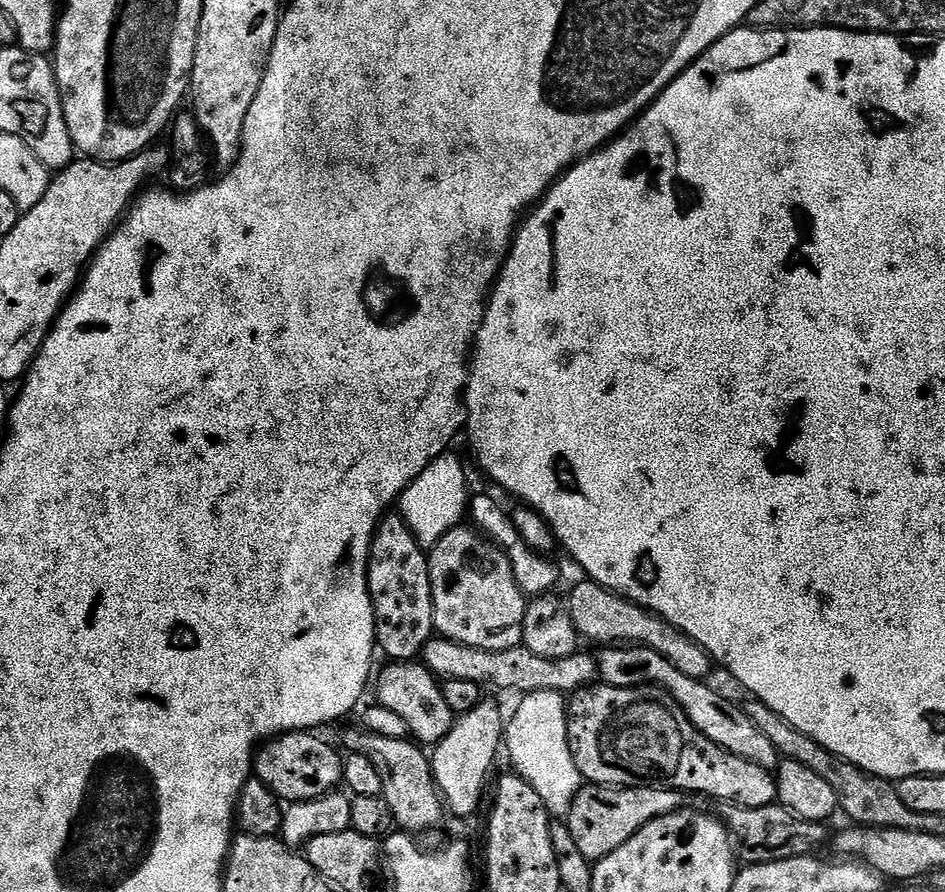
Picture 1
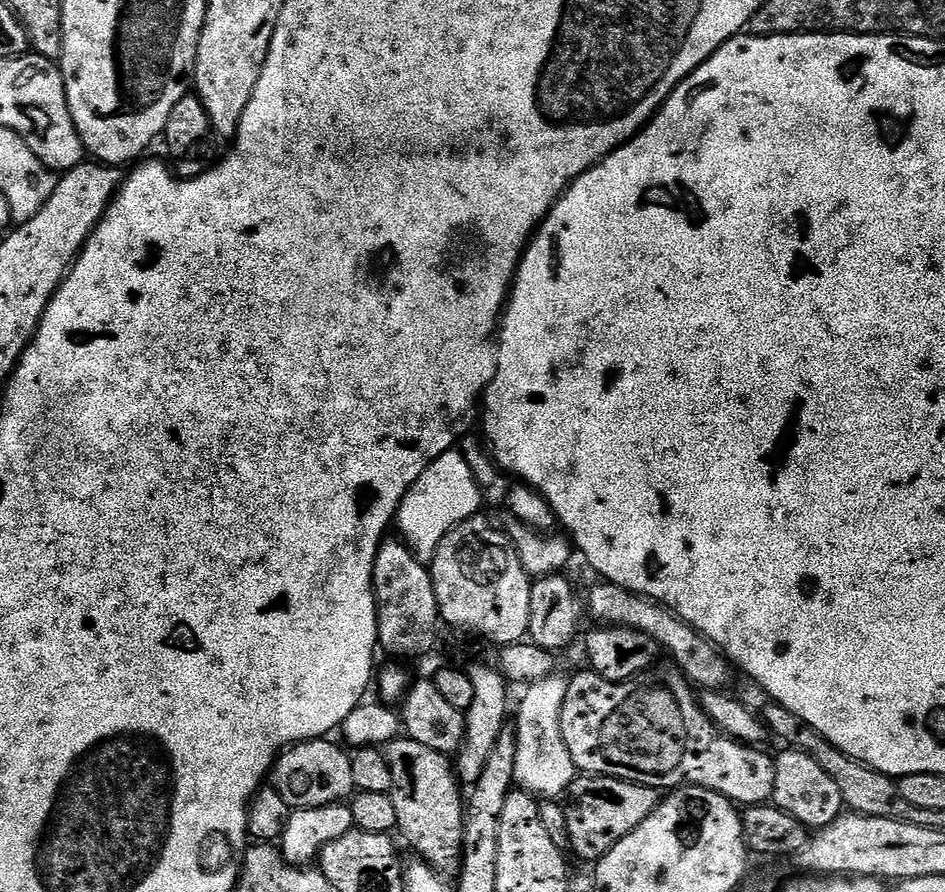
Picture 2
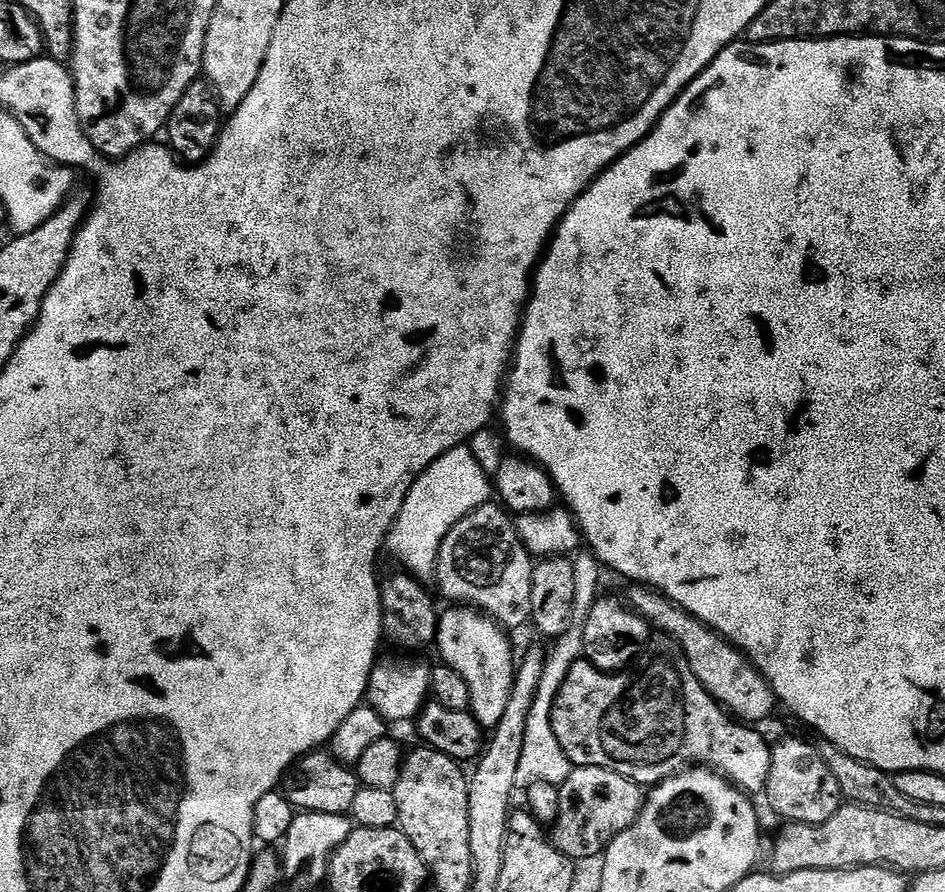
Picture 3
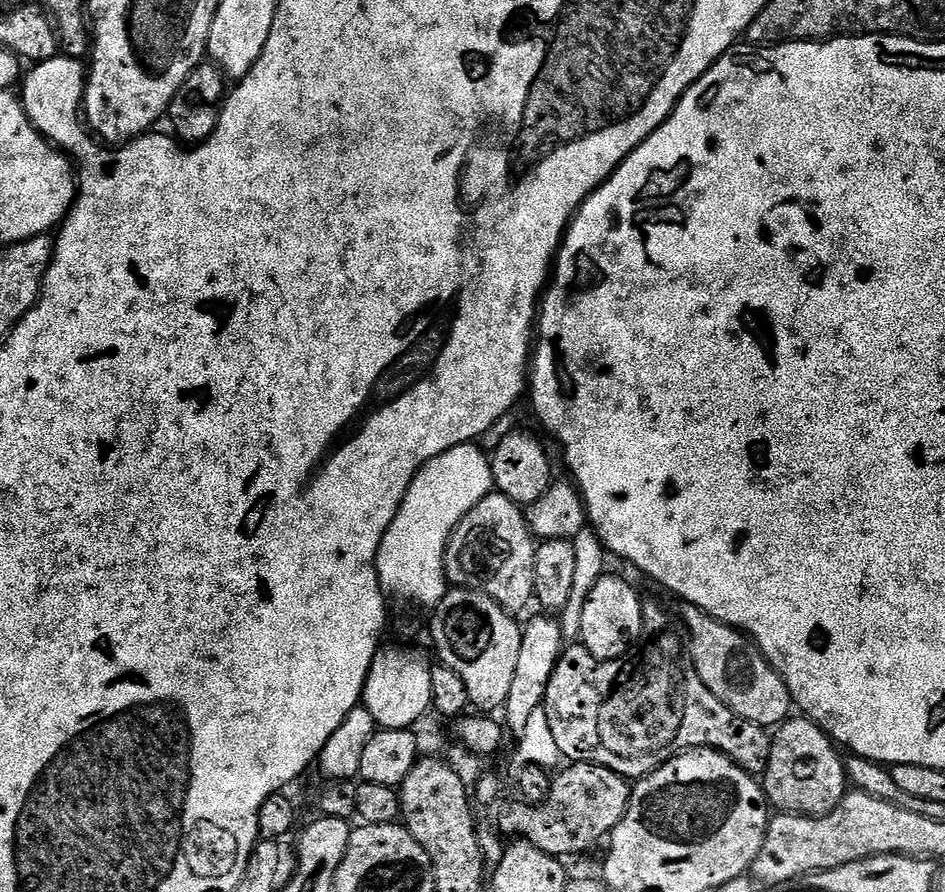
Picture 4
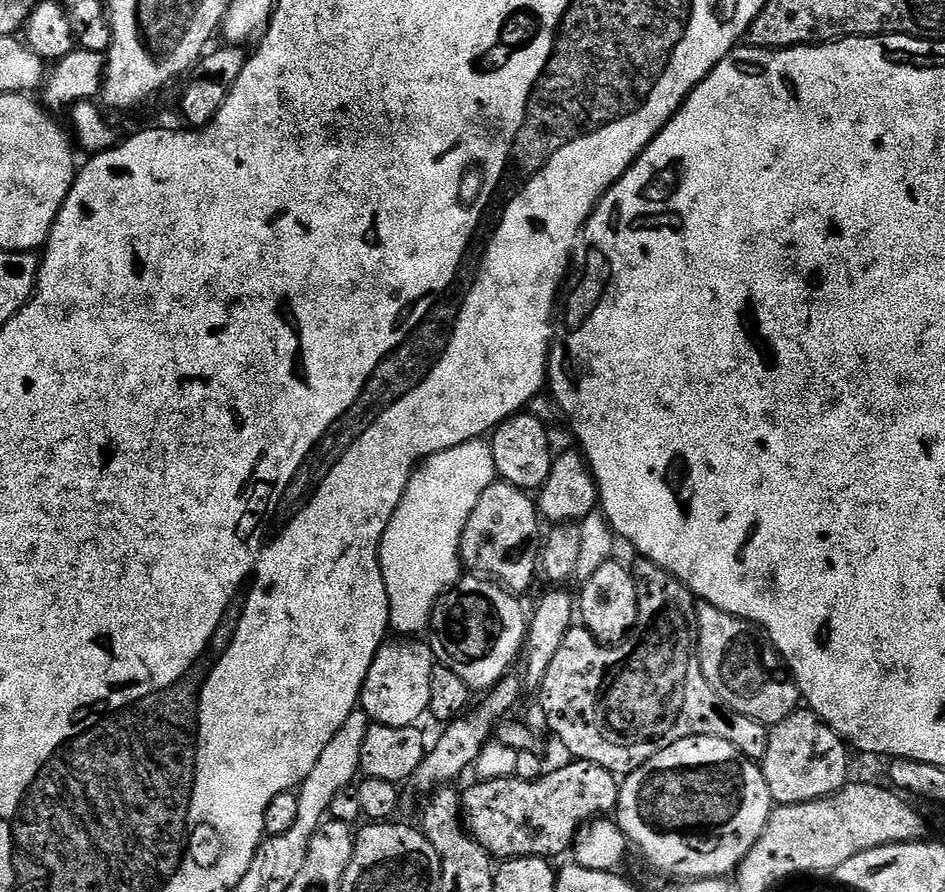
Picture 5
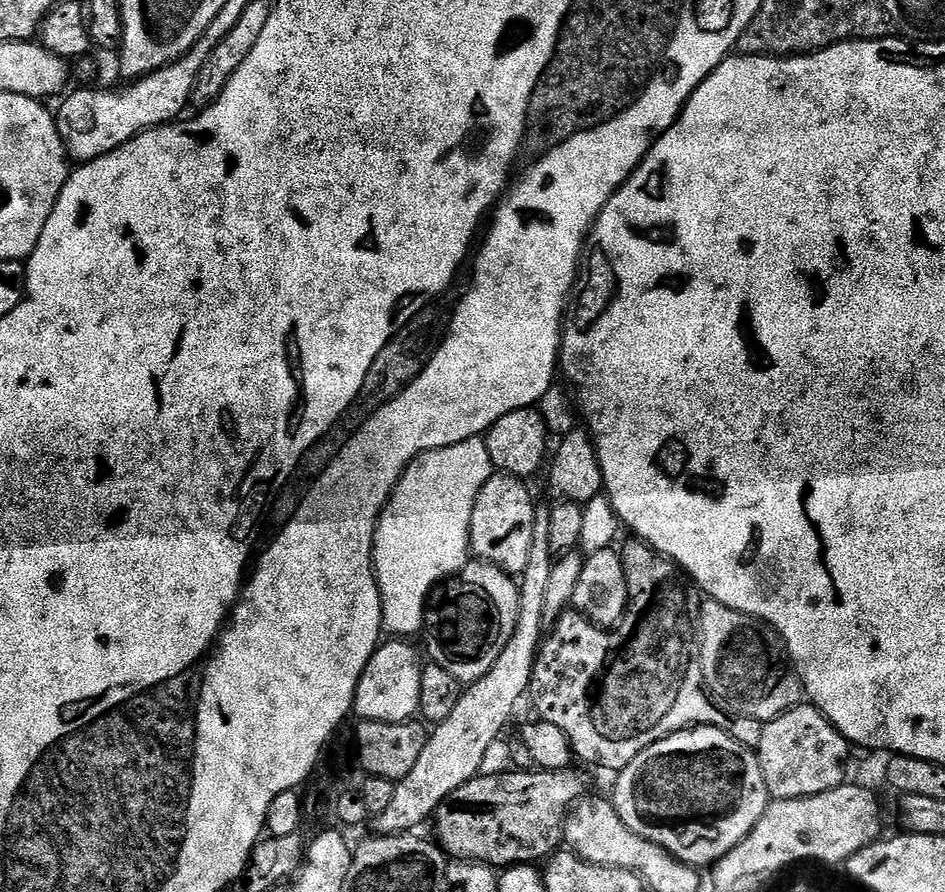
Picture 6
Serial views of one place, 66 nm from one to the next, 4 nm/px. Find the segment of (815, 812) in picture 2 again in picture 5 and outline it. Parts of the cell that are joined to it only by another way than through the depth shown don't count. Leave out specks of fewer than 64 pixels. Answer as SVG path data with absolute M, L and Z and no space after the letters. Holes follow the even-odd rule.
M811 710L791 712L782 722L771 725L762 767L773 801L777 805L801 804L841 791L848 780L848 752L844 739Z

